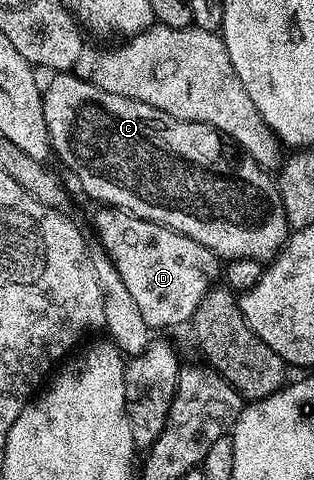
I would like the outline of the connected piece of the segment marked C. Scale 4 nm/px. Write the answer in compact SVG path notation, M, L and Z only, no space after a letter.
M55 72L50 82L45 82L42 89L42 107L44 109L44 123L48 127L50 136L50 148L55 158L59 157L67 165L69 172L74 174L80 181L81 192L87 194L97 204L102 207L112 209L122 209L125 213L136 215L140 219L155 221L161 225L167 225L170 229L175 229L178 233L188 235L196 239L204 247L208 247L212 252L218 254L222 259L233 259L240 257L251 257L261 263L269 262L278 256L283 245L286 244L287 237L292 230L286 221L282 200L278 194L278 186L275 178L261 165L255 161L242 149L238 148L233 141L227 139L218 130L204 121L185 121L176 119L148 103L140 103L136 99L128 99L124 95L112 95L112 91L104 91L84 79L74 76L73 72Z

